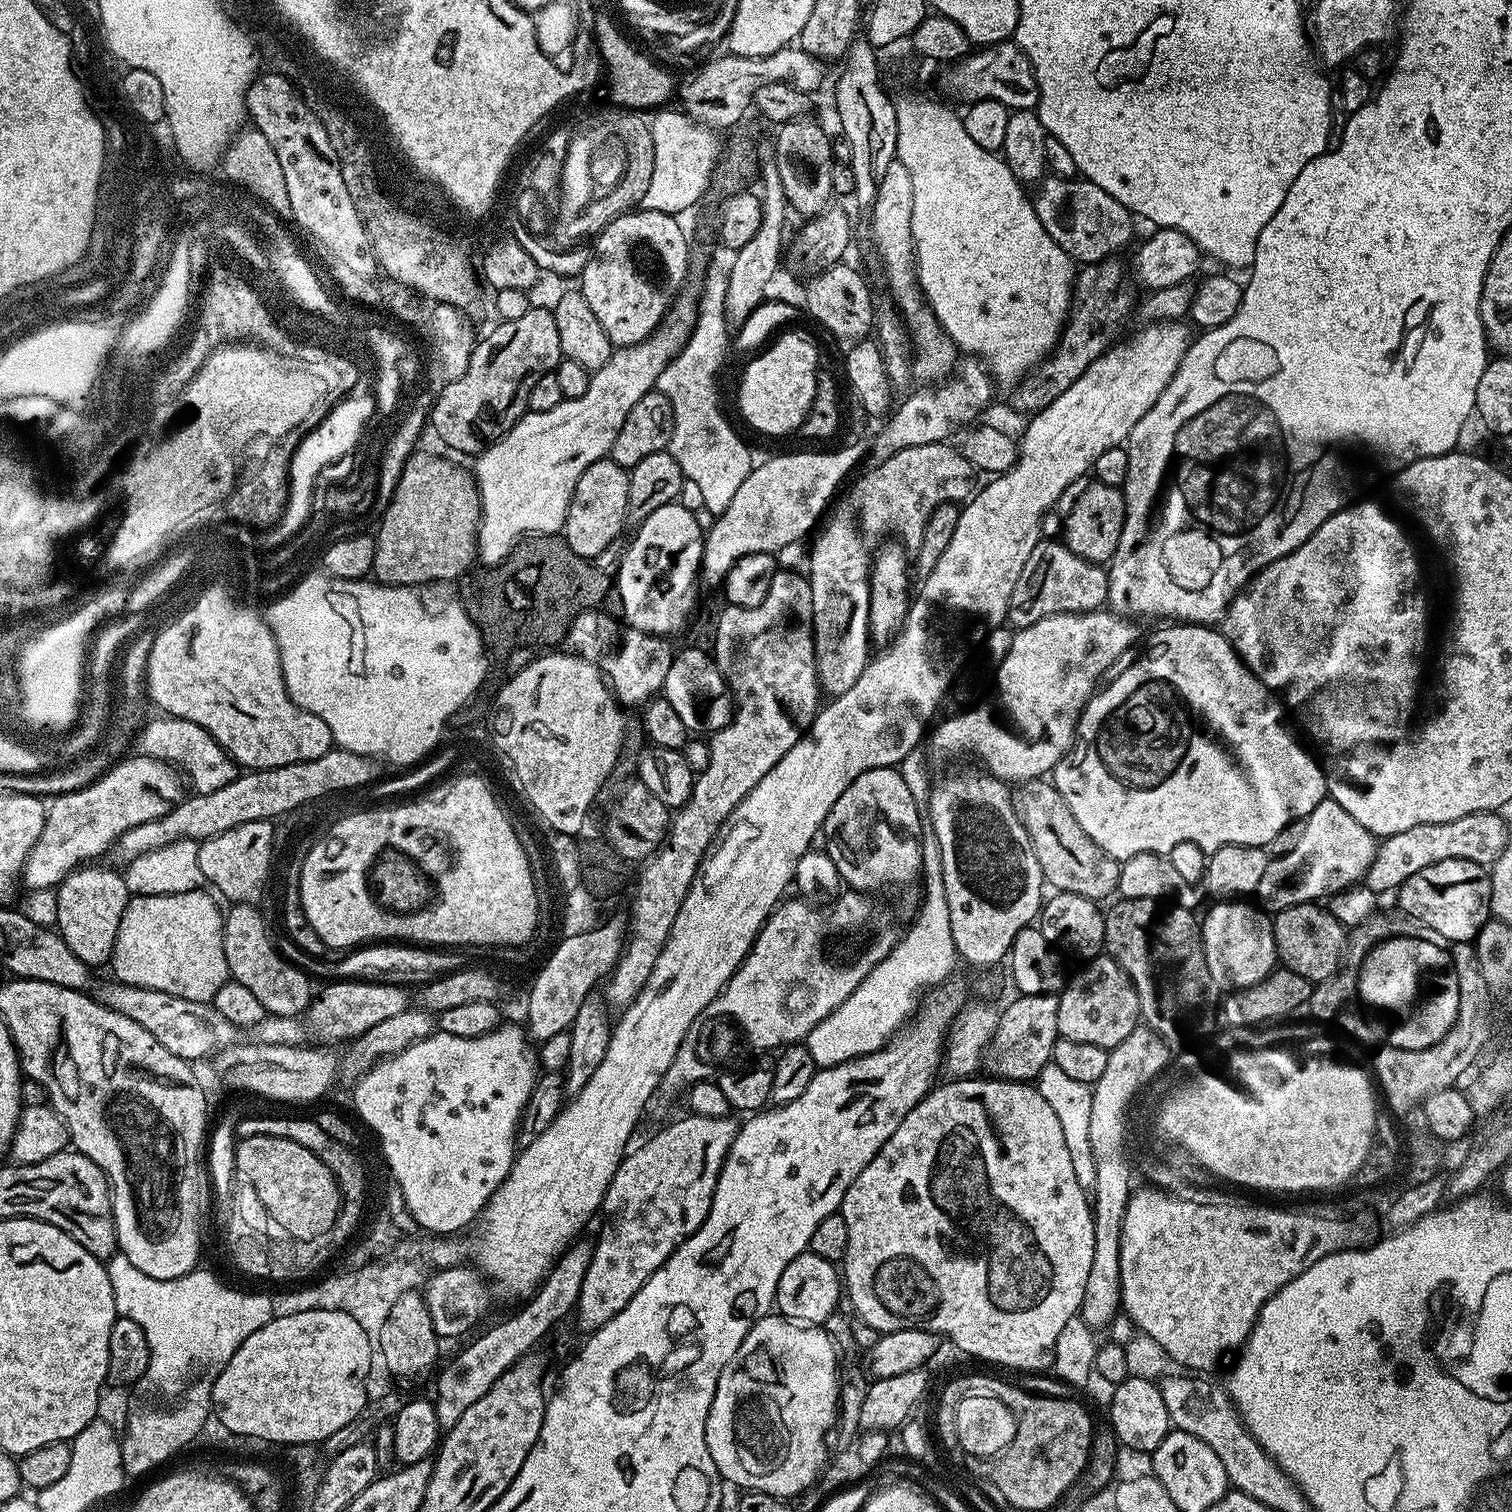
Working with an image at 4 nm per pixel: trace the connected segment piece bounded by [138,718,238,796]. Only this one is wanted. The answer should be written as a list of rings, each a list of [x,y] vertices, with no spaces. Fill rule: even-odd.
[[[160,718],[143,725],[138,732],[139,755],[149,756],[154,760],[163,760],[172,765],[177,772],[190,781],[190,788],[195,795],[211,794],[214,790],[222,790],[238,775],[238,765],[226,750],[202,726],[194,722],[175,718]],[[192,779],[192,784],[191,780]]]

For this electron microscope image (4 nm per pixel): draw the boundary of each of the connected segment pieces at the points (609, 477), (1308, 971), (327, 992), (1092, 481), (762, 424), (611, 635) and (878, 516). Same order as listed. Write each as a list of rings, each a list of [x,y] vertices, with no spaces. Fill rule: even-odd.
[[[605,458],[594,462],[578,478],[578,486],[572,495],[572,501],[566,514],[566,522],[562,529],[562,539],[583,560],[595,561],[616,539],[620,531],[626,528],[628,518],[628,474],[629,469],[618,466],[611,458]]]
[[[1316,902],[1290,906],[1272,916],[1272,929],[1276,958],[1283,967],[1313,982],[1325,980],[1336,973],[1344,956],[1346,928],[1327,907]]]
[[[337,979],[331,982],[324,989],[319,989],[318,995],[308,1005],[306,1013],[306,1032],[309,1037],[312,1036],[317,1045],[320,1046],[340,1046],[340,1043],[351,1042],[356,1037],[366,1034],[370,1026],[378,1026],[378,1022],[383,1022],[385,1018],[392,1017],[393,1014],[402,1014],[410,1007],[410,992],[400,984],[380,984],[382,982],[373,982],[371,979]]]
[[[1091,475],[1080,476],[1066,490],[1062,490],[1058,501],[1058,520],[1062,525],[1062,542],[1078,558],[1092,564],[1107,565],[1118,546],[1118,538],[1124,525],[1124,493],[1120,488],[1106,486],[1106,482]]]
[[[787,332],[777,335],[763,351],[753,355],[740,376],[740,393],[736,396],[740,412],[745,422],[764,436],[795,433],[802,426],[816,393],[820,356],[806,337]]]
[[[603,610],[583,612],[578,614],[578,618],[574,618],[566,644],[575,655],[600,669],[613,697],[621,705],[640,706],[653,699],[663,689],[666,673],[670,671],[674,648],[668,645],[669,641],[663,636],[648,636],[637,628],[623,628],[622,624],[620,629],[619,623],[621,624],[621,621],[615,615]]]
[[[940,444],[903,448],[872,466],[876,468],[861,478],[856,488],[854,511],[865,537],[893,536],[905,546],[918,545],[930,514],[934,514],[938,506],[964,502],[973,495],[972,464],[955,447],[943,448]]]

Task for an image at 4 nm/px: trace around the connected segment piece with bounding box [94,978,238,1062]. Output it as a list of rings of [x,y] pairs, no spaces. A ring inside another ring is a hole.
[[[109,979],[109,984],[100,984],[94,991],[94,998],[102,1006],[114,1010],[118,1014],[126,1014],[142,1030],[154,1034],[170,1054],[178,1054],[178,1058],[189,1062],[197,1062],[203,1056],[215,1057],[224,1048],[231,1048],[237,1043],[238,1026],[228,1018],[218,1014],[212,1003],[194,1002],[190,998],[178,998],[178,994],[166,994],[162,990],[150,990],[142,986],[121,984],[119,980]]]

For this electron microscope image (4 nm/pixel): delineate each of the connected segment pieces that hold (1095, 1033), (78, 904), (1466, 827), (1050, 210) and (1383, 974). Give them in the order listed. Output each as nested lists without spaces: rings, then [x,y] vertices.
[[[1107,954],[1091,957],[1085,964],[1088,965],[1073,980],[1071,977],[1059,993],[1058,1030],[1070,1042],[1086,1042],[1110,1050],[1141,1023],[1136,987]]]
[[[81,866],[58,885],[56,896],[56,924],[60,937],[90,966],[107,965],[112,959],[114,942],[118,938],[118,922],[126,910],[130,893],[123,875],[108,868]]]
[[[1499,811],[1475,812],[1466,814],[1466,818],[1454,818],[1454,822],[1430,822],[1429,824],[1419,824],[1410,826],[1410,830],[1402,830],[1402,834],[1385,836],[1379,841],[1376,849],[1374,862],[1370,862],[1370,870],[1364,876],[1363,883],[1377,894],[1395,893],[1410,874],[1418,874],[1418,870],[1426,870],[1426,866],[1434,866],[1434,862],[1446,862],[1446,858],[1462,858],[1466,862],[1478,862],[1485,866],[1491,866],[1493,862],[1506,850],[1506,842],[1510,838],[1508,824],[1500,817]]]
[[[1045,175],[1039,181],[1034,207],[1038,222],[1054,238],[1062,250],[1071,256],[1077,265],[1093,264],[1120,254],[1132,240],[1132,209],[1122,206],[1118,198],[1106,194],[1102,186],[1094,186],[1092,180],[1073,178],[1062,180],[1058,176]]]
[[[1392,936],[1369,950],[1360,967],[1358,996],[1363,1003],[1365,1000],[1370,1007],[1388,1015],[1386,1044],[1406,1051],[1434,1046],[1450,1032],[1459,1014],[1459,979],[1452,967],[1449,949],[1409,936]]]

